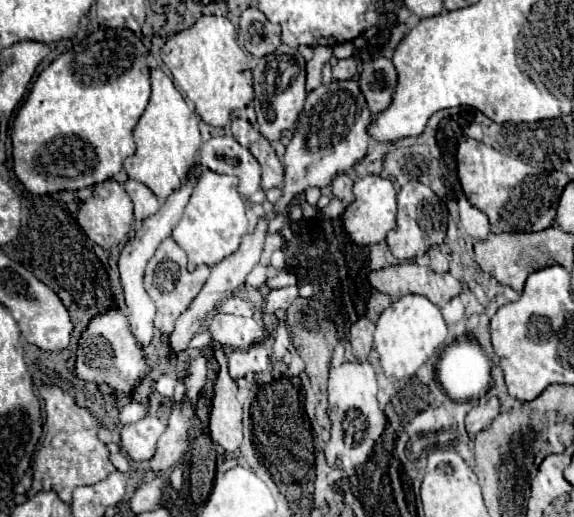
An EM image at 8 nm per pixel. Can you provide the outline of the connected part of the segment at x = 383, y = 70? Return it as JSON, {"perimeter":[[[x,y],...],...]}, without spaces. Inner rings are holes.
{"perimeter":[[[378,57],[368,63],[358,75],[358,85],[372,115],[384,111],[390,105],[396,87],[396,71],[392,61],[386,57]]]}

